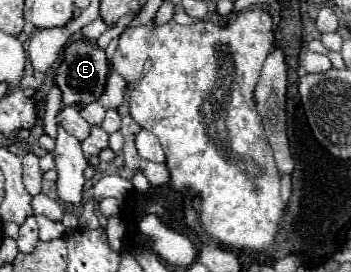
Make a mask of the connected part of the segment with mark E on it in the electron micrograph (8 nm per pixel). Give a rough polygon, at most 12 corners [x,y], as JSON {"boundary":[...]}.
{"boundary":[[71,41],[55,71],[61,107],[83,109],[107,85],[105,49]]}

